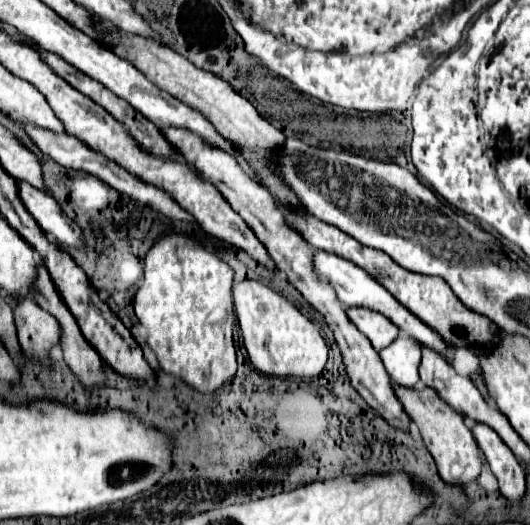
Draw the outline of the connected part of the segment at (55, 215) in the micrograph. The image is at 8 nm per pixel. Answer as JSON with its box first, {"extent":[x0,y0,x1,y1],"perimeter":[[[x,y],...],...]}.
{"extent":[18,182,84,248],"perimeter":[[[18,182],[18,188],[20,202],[24,202],[28,214],[32,214],[32,218],[50,238],[54,238],[58,244],[70,244],[76,248],[84,244],[78,224],[60,210],[58,202],[48,192],[28,186],[28,182]]]}

